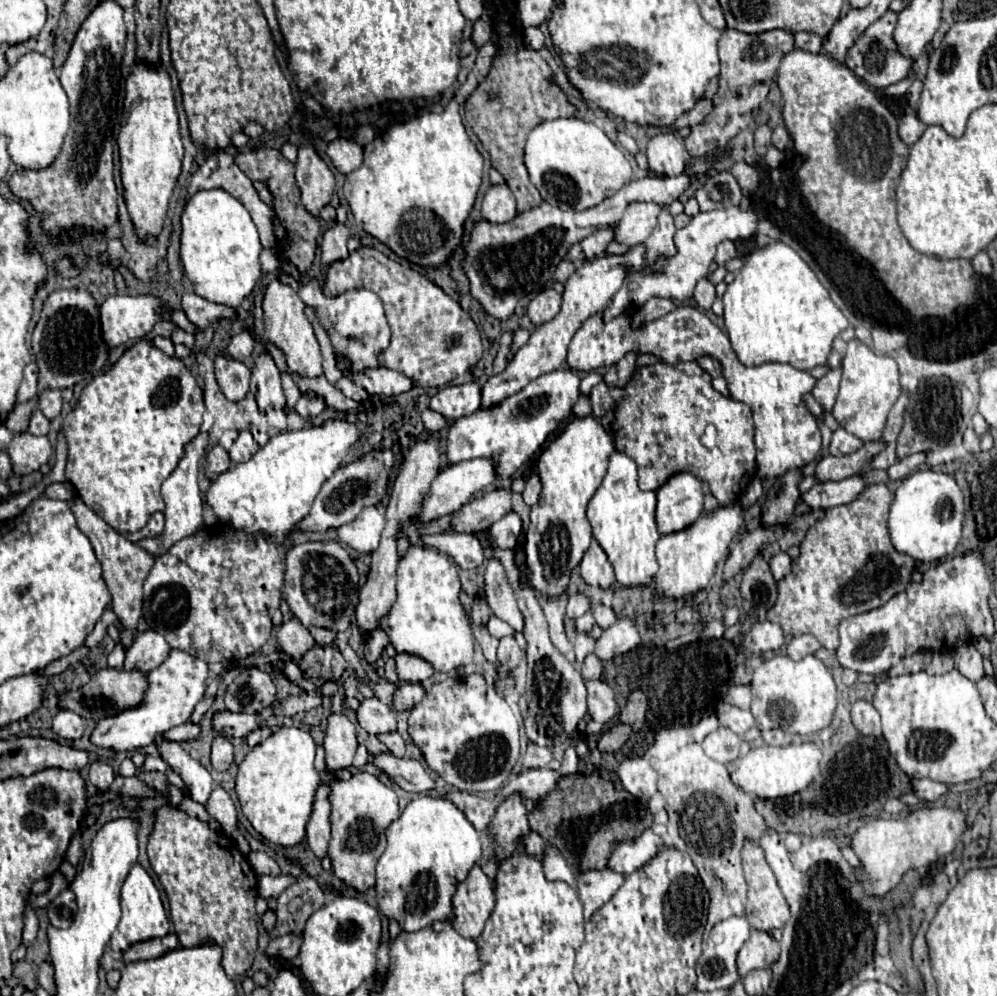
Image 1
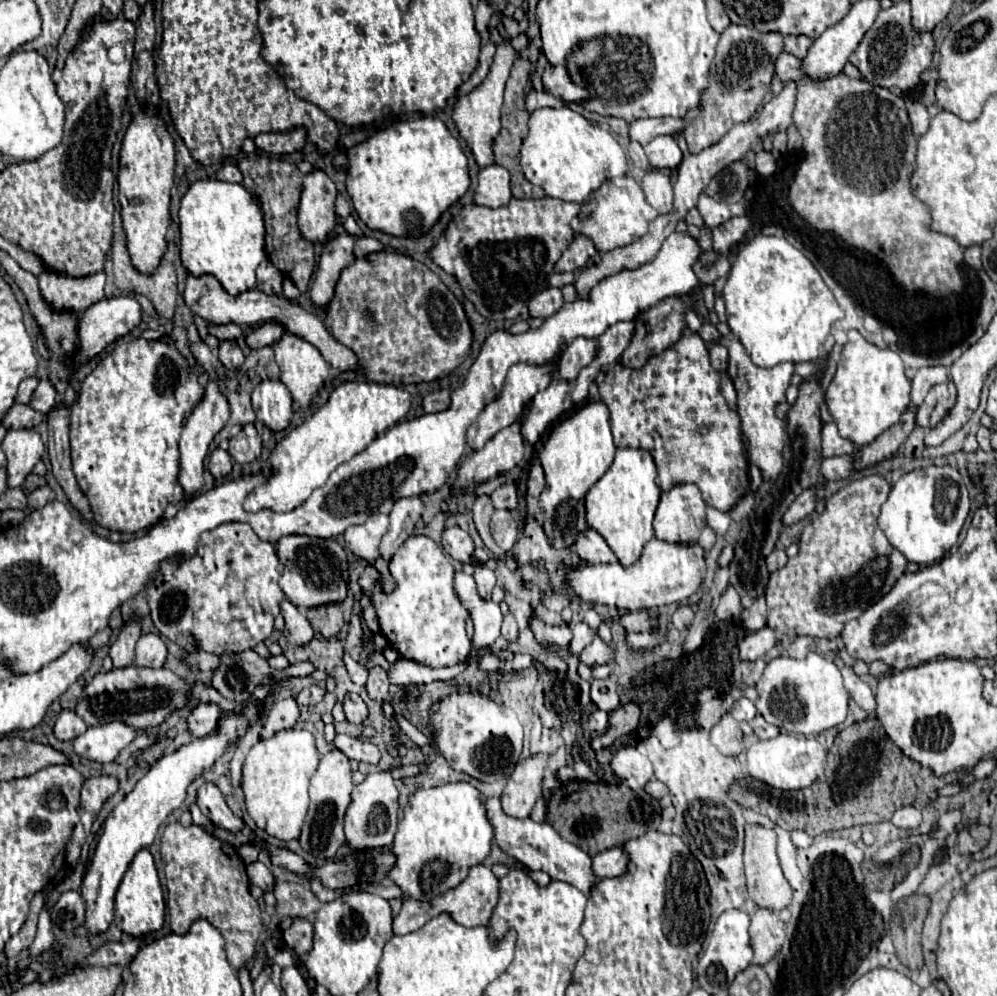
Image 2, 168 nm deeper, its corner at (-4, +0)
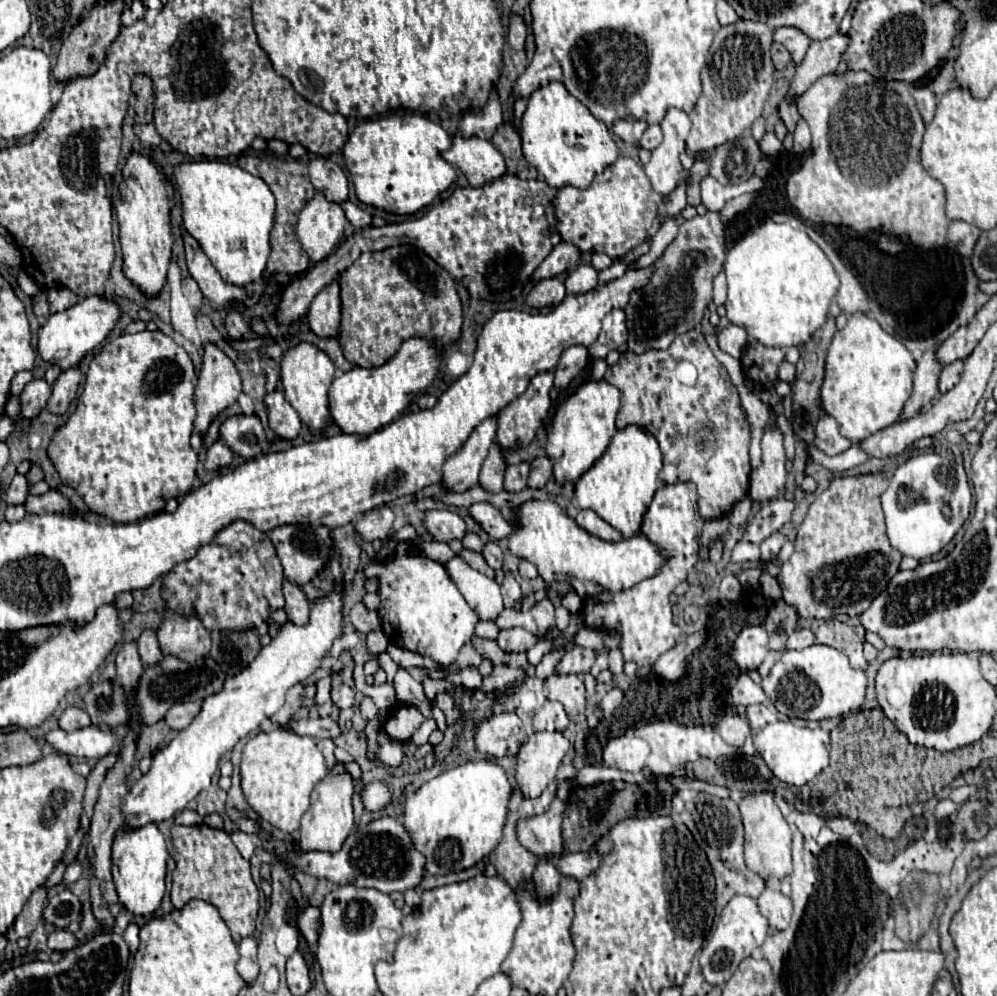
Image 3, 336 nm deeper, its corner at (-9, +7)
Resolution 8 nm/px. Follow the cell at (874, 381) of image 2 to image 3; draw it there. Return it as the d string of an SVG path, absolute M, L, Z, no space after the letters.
M857 311L847 319L847 325L835 333L827 349L825 379L821 385L821 407L839 423L839 431L843 437L847 437L851 443L859 443L865 437L877 433L879 429L885 429L901 419L903 405L913 391L913 373L915 359L907 351L907 347L893 335L883 331L875 319Z

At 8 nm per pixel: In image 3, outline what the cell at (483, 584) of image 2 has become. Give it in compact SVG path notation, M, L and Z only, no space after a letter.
M489 541L483 547L483 557L485 557L489 567L493 567L495 571L501 571L501 567L503 567L503 551L495 541Z

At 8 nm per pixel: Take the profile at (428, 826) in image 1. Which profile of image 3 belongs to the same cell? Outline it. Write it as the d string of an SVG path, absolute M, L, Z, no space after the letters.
M481 759L473 763L461 763L451 771L437 775L417 789L405 803L405 827L413 833L413 843L427 857L425 869L433 875L445 875L451 871L463 871L487 857L501 841L503 827L507 821L507 805L511 797L511 783L505 775L505 769L493 759Z

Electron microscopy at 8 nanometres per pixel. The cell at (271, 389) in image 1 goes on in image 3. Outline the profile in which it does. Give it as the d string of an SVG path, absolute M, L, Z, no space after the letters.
M273 391L265 395L265 407L269 415L269 427L283 439L295 439L301 429L301 421L297 411L289 405L281 391Z

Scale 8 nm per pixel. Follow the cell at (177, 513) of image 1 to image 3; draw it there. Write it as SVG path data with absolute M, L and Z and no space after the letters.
M207 343L205 345L205 353L203 353L203 365L199 371L199 381L195 387L195 407L197 407L197 419L195 419L195 431L199 435L203 435L209 427L209 423L213 421L213 417L217 417L225 407L233 405L237 401L237 395L241 393L241 377L235 369L235 363L215 345L215 343Z

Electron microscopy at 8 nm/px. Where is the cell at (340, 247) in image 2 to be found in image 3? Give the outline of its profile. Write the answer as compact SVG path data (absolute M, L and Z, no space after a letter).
M337 283L327 285L317 293L313 299L309 313L309 329L317 337L337 337L339 335L339 321L341 321L341 301Z

